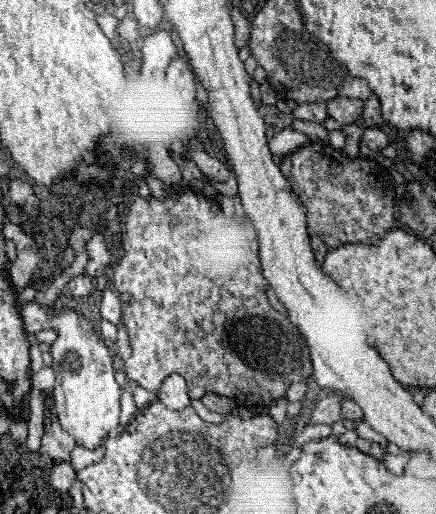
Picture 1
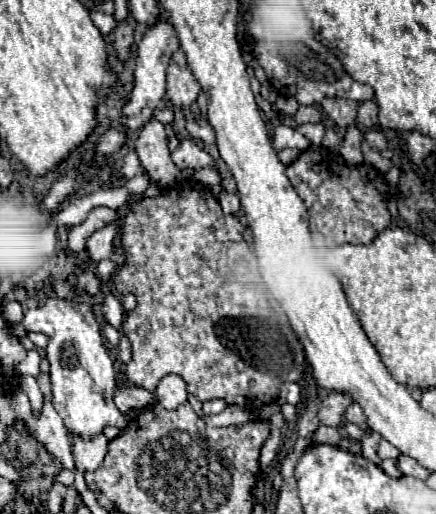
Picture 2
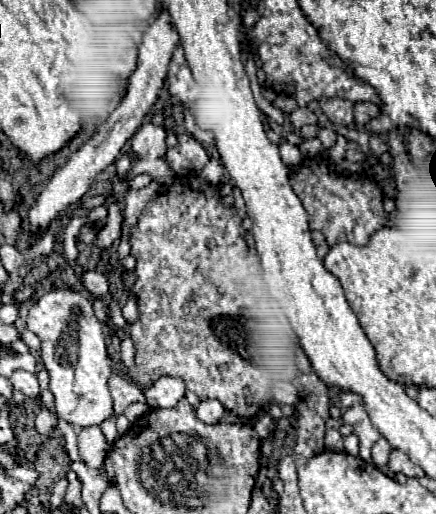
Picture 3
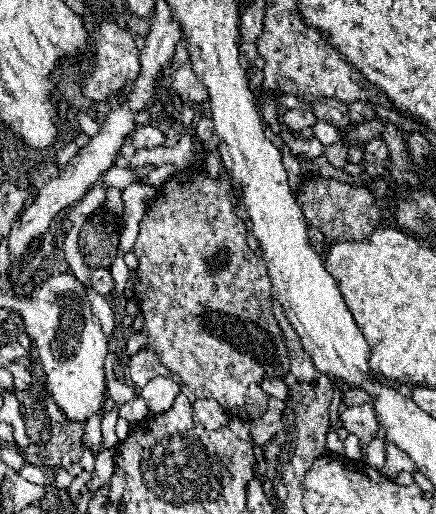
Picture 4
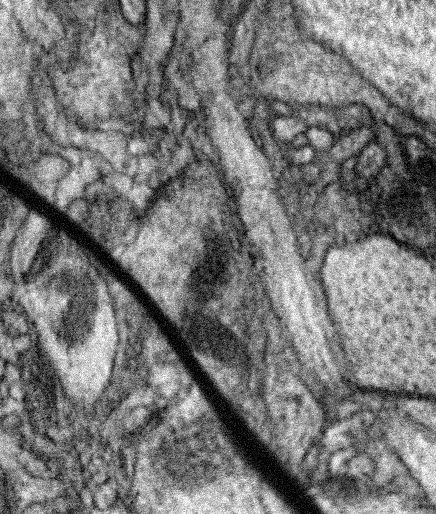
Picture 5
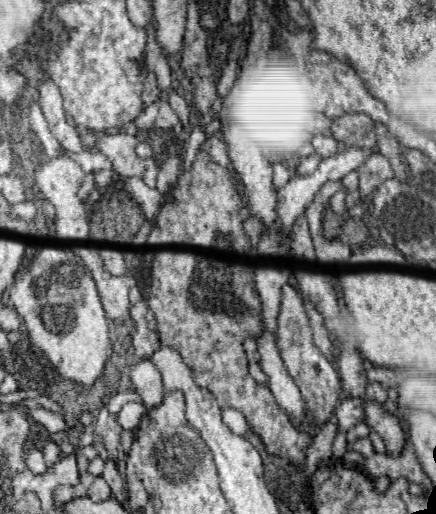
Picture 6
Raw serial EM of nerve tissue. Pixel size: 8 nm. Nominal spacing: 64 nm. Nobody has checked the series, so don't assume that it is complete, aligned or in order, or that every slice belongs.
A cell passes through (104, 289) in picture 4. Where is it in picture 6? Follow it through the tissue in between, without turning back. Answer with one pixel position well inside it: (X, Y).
(114, 262)

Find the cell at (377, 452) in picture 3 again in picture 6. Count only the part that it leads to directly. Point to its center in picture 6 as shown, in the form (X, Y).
(363, 446)

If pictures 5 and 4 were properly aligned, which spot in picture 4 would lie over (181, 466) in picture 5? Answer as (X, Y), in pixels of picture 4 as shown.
(168, 479)

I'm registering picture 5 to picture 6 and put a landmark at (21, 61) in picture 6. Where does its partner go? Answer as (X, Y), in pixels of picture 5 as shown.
(15, 52)

